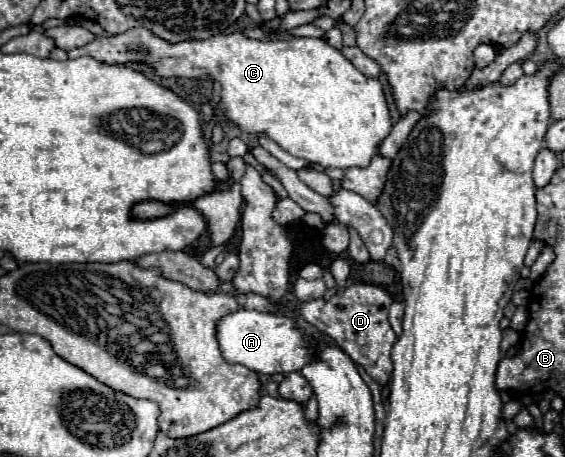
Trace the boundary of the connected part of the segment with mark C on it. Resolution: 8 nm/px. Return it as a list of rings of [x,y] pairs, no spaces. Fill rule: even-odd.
[[[132,28],[116,36],[98,36],[94,42],[68,52],[70,58],[78,58],[84,54],[90,54],[92,58],[106,64],[148,62],[162,78],[210,76],[222,84],[222,102],[226,108],[226,116],[242,132],[264,132],[292,156],[322,164],[326,168],[346,170],[352,166],[368,166],[370,158],[374,158],[374,150],[378,150],[382,138],[390,134],[392,126],[382,82],[378,78],[366,78],[350,60],[346,60],[346,56],[338,48],[330,46],[324,38],[250,40],[240,32],[234,32],[212,36],[208,40],[186,40],[168,44],[166,40],[152,36],[152,32],[146,28]]]

